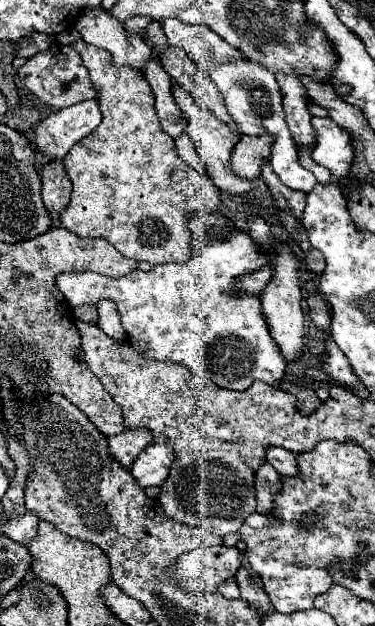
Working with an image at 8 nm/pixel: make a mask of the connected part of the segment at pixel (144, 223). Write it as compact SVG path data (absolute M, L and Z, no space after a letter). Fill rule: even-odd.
M83 40L73 44L73 48L81 54L83 64L89 70L103 120L89 136L85 136L85 140L81 140L81 144L75 144L73 152L67 156L67 176L73 182L73 192L67 210L59 218L61 226L81 238L103 238L117 246L123 256L137 262L187 262L191 258L191 232L187 228L187 216L203 208L221 210L229 216L219 200L215 184L207 174L187 166L175 152L175 140L159 126L157 112L153 108L155 98L145 78L131 68L113 68L109 52L85 44Z

